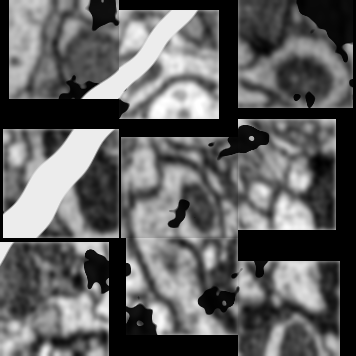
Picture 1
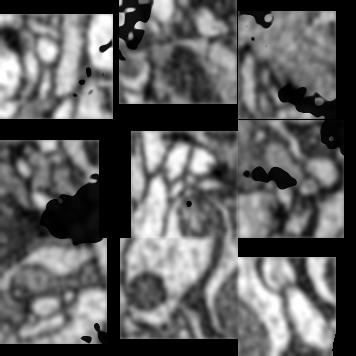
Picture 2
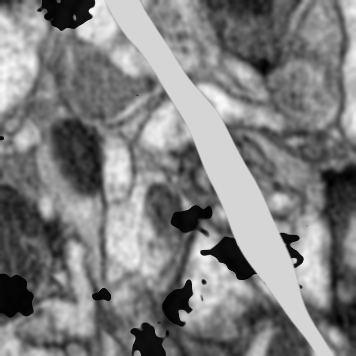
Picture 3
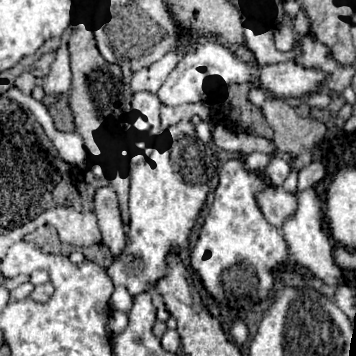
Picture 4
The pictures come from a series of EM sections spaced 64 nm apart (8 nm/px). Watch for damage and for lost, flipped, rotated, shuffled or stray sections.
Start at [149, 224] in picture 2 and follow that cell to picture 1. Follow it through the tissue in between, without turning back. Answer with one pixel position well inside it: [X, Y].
[141, 161]

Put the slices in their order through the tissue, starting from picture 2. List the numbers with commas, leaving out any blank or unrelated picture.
2, 4, 3, 1

